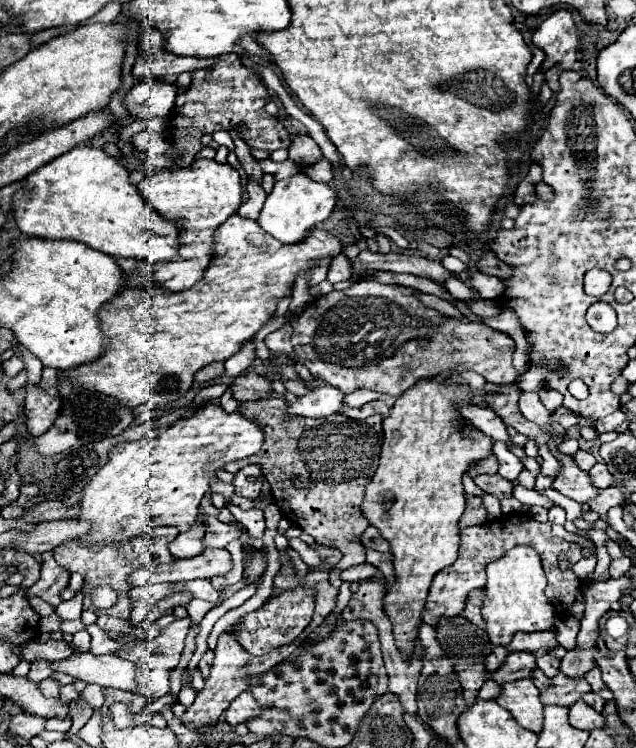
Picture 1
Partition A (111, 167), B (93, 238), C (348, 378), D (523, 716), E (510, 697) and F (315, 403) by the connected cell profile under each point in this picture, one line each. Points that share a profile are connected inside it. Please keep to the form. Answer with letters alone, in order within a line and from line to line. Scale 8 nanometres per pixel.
A B
C
D E
F

